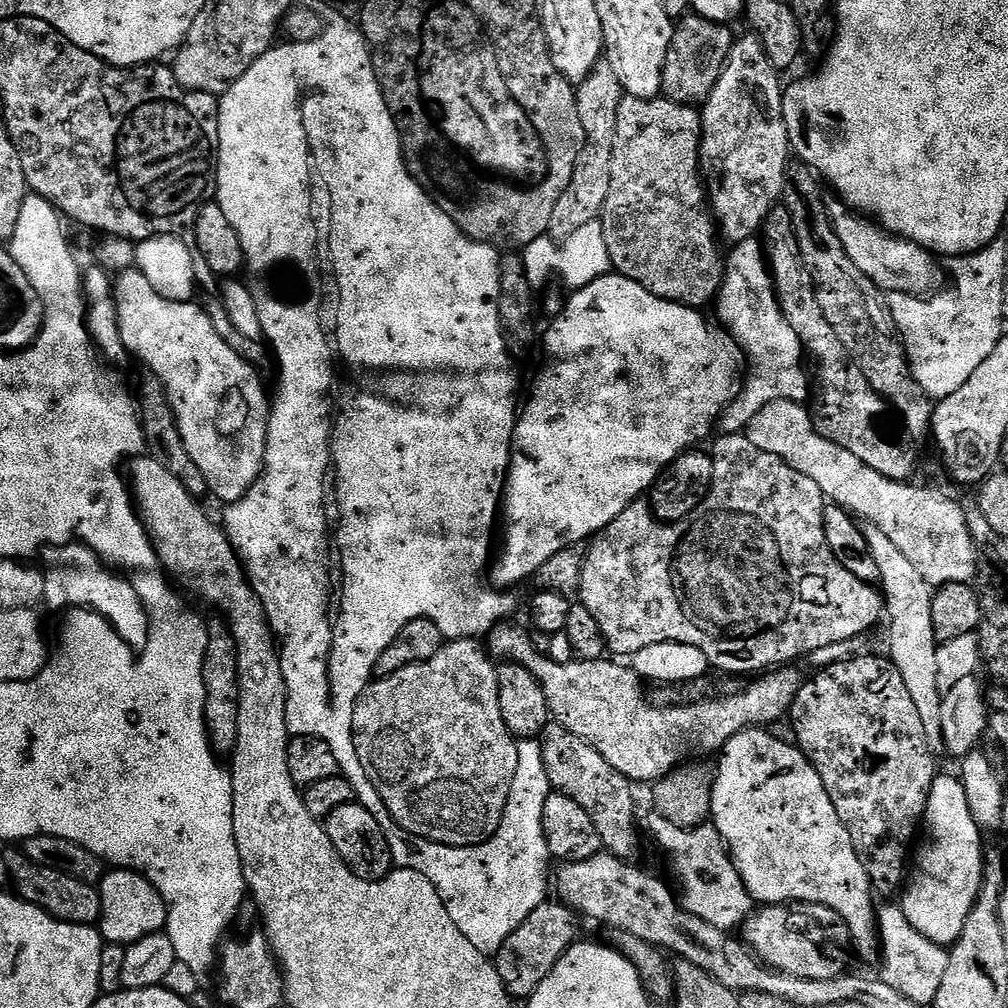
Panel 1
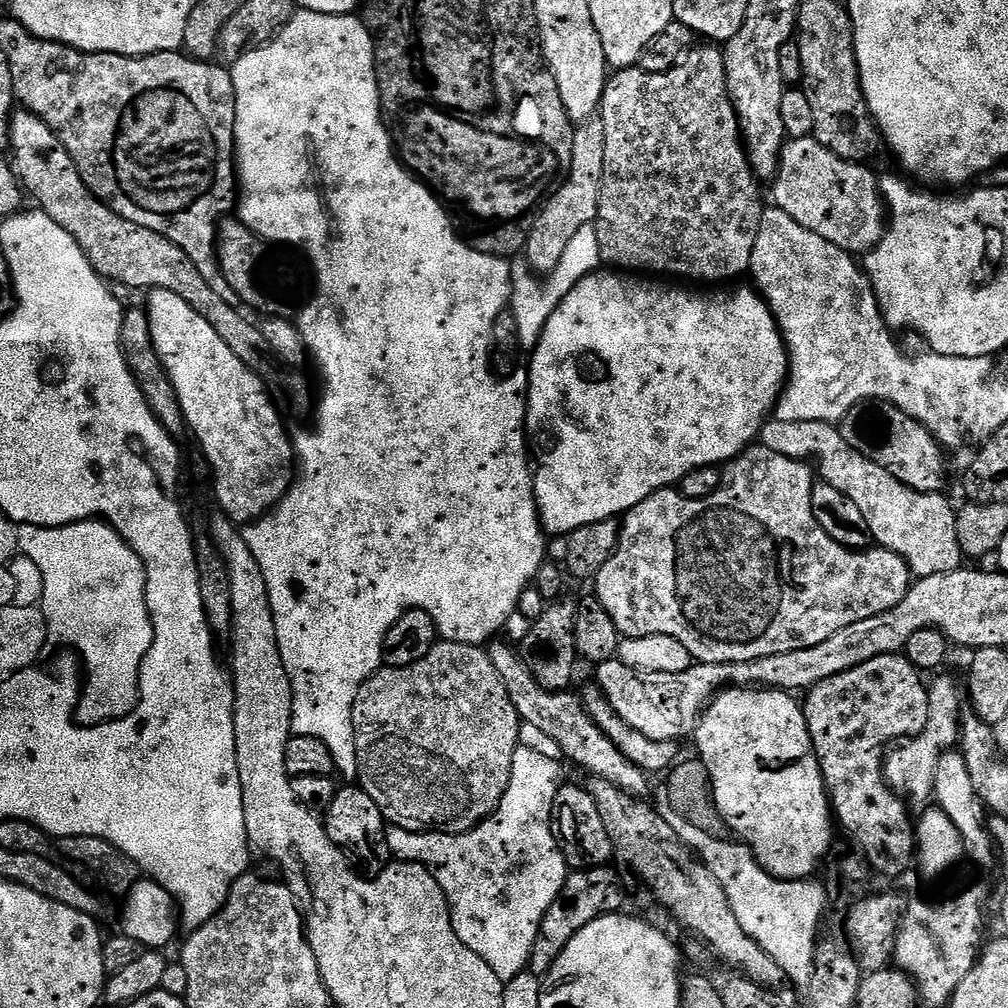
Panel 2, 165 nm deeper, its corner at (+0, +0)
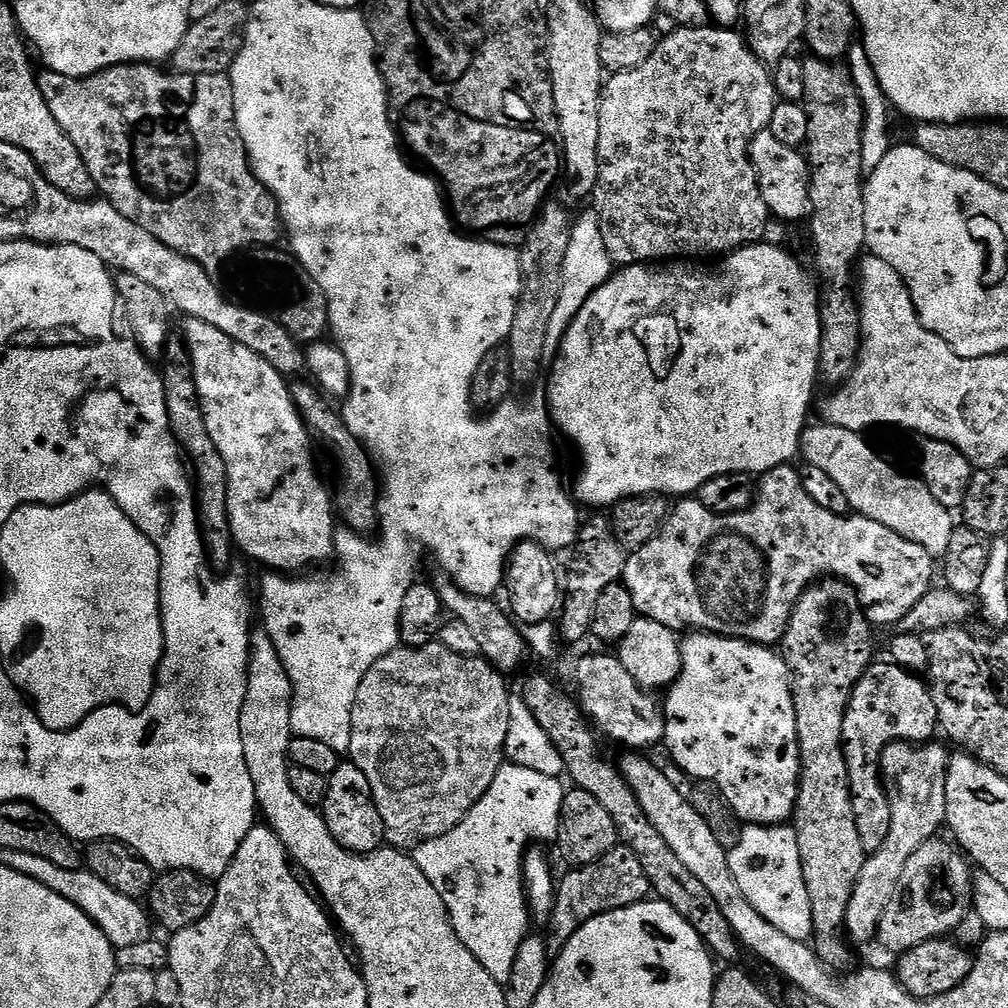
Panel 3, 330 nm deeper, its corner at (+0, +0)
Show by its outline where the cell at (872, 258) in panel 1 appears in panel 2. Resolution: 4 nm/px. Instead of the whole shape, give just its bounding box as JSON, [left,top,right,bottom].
[771,136,886,254]

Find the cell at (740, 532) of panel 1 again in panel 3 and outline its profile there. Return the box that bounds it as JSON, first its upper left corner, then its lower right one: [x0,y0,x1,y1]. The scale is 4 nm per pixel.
[622,464,934,646]

